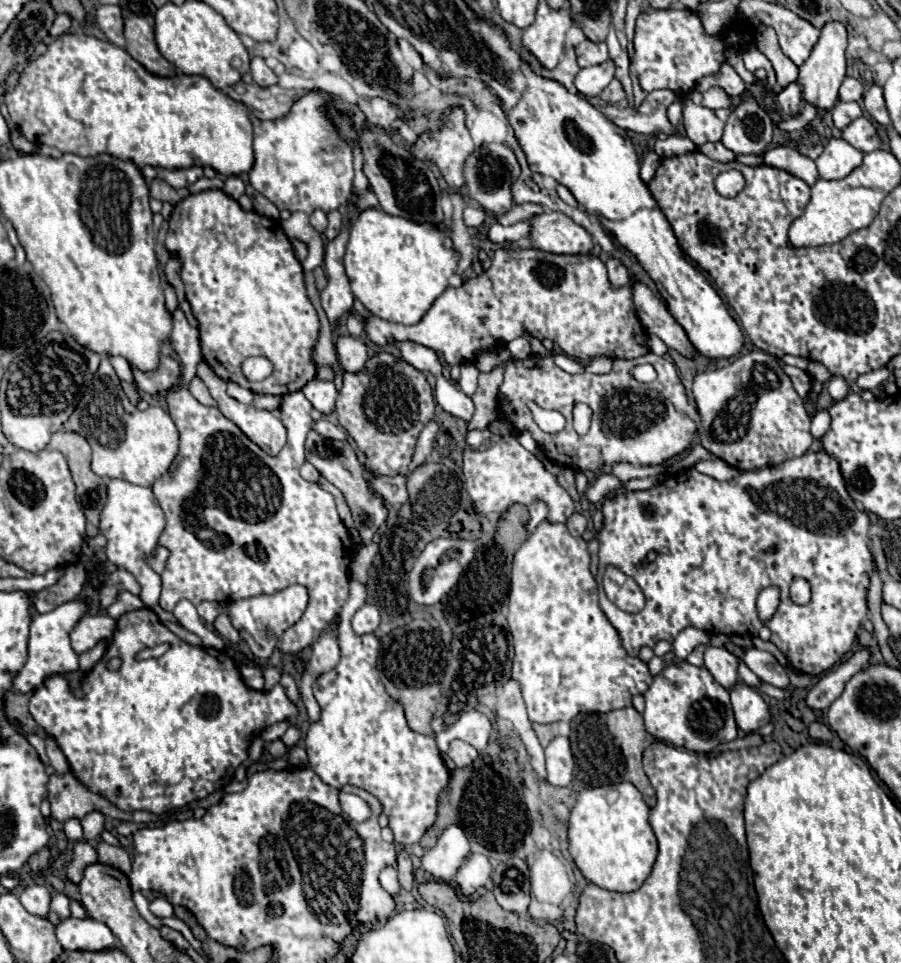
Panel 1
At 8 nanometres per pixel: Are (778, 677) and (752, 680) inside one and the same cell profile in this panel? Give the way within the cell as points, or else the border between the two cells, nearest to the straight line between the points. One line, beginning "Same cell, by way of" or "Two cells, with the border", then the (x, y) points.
Two cells, with the border (743, 658), (748, 668), (761, 681)

